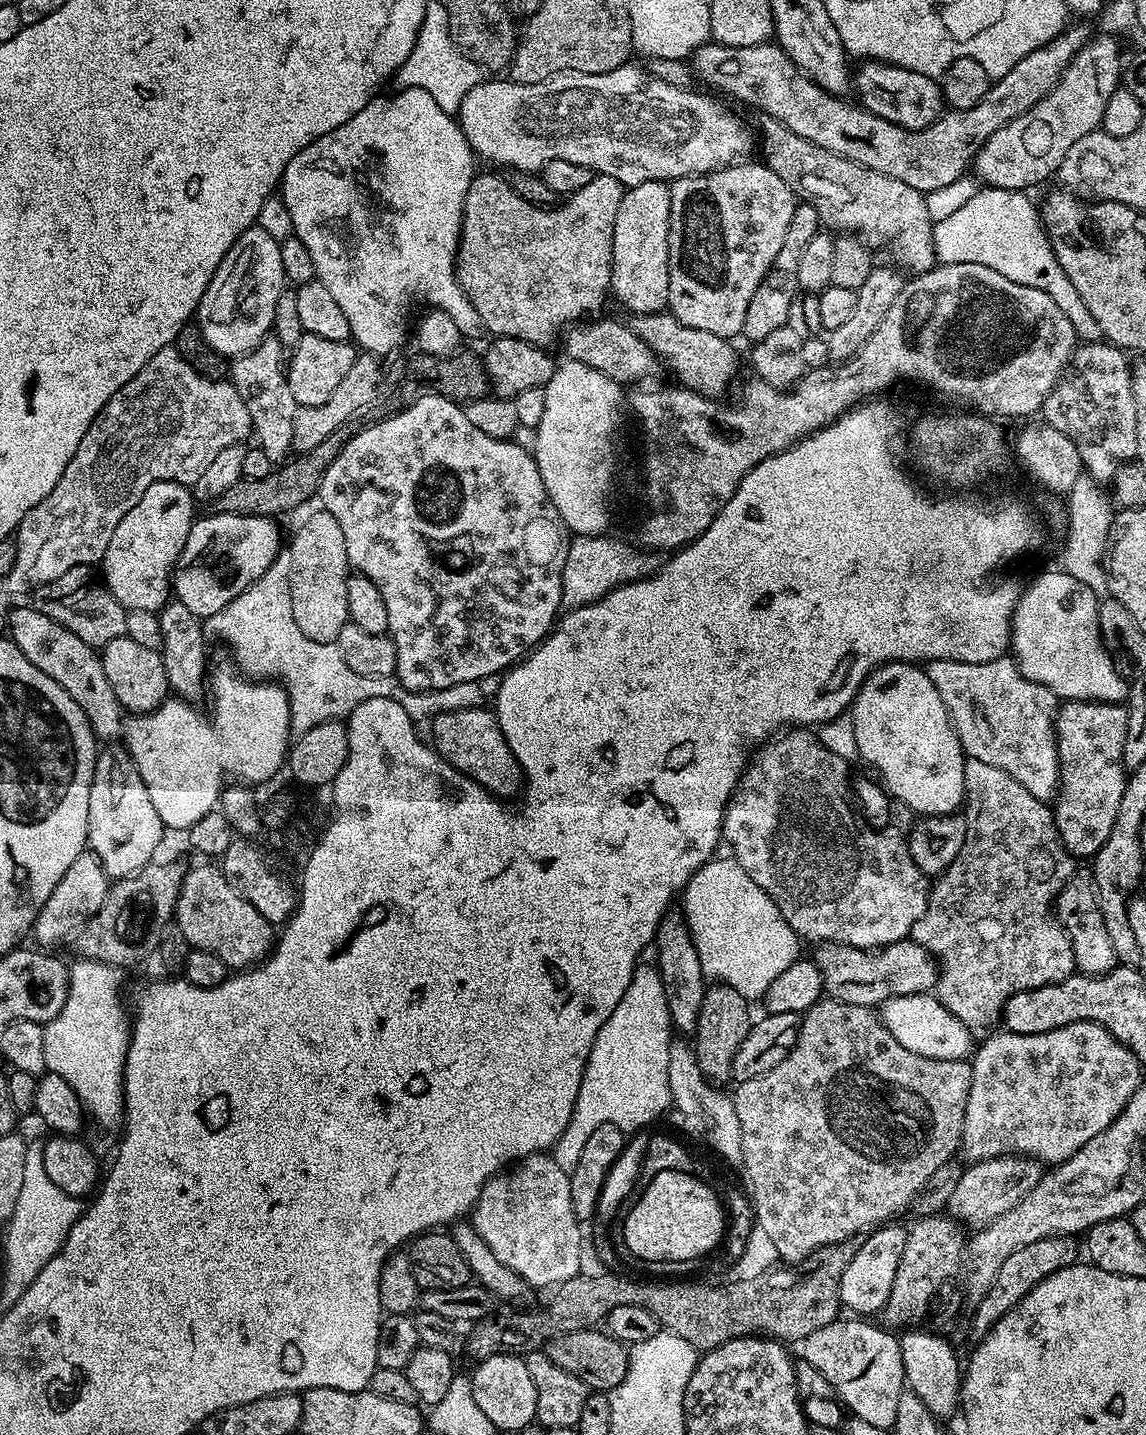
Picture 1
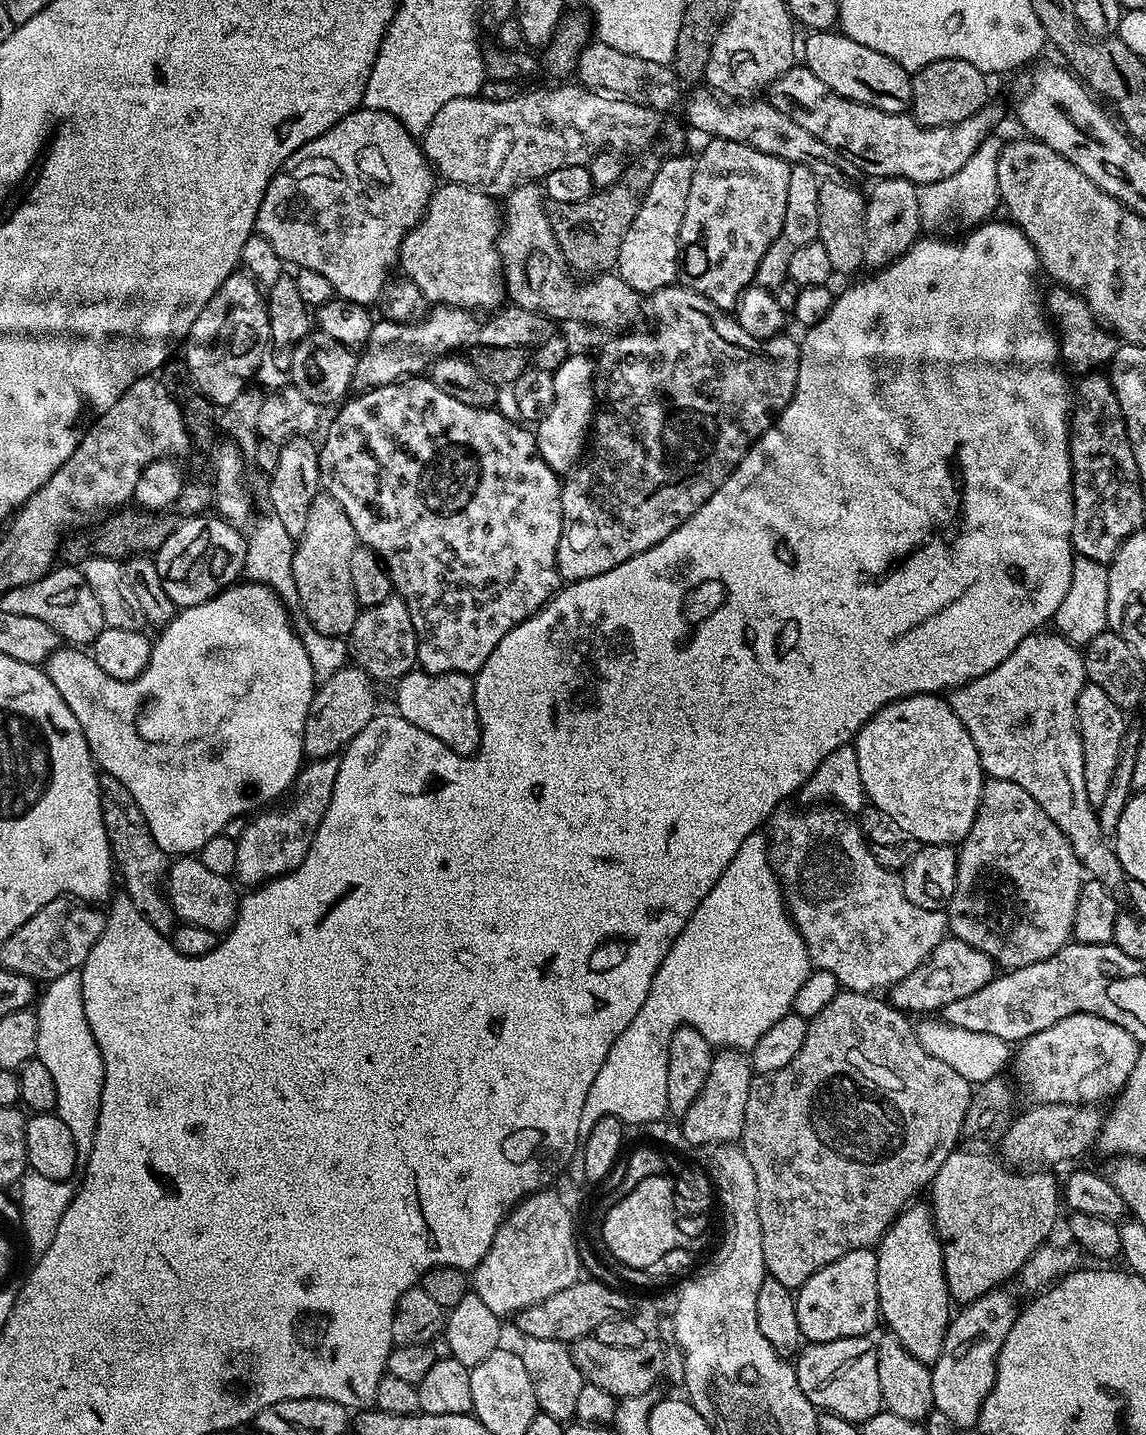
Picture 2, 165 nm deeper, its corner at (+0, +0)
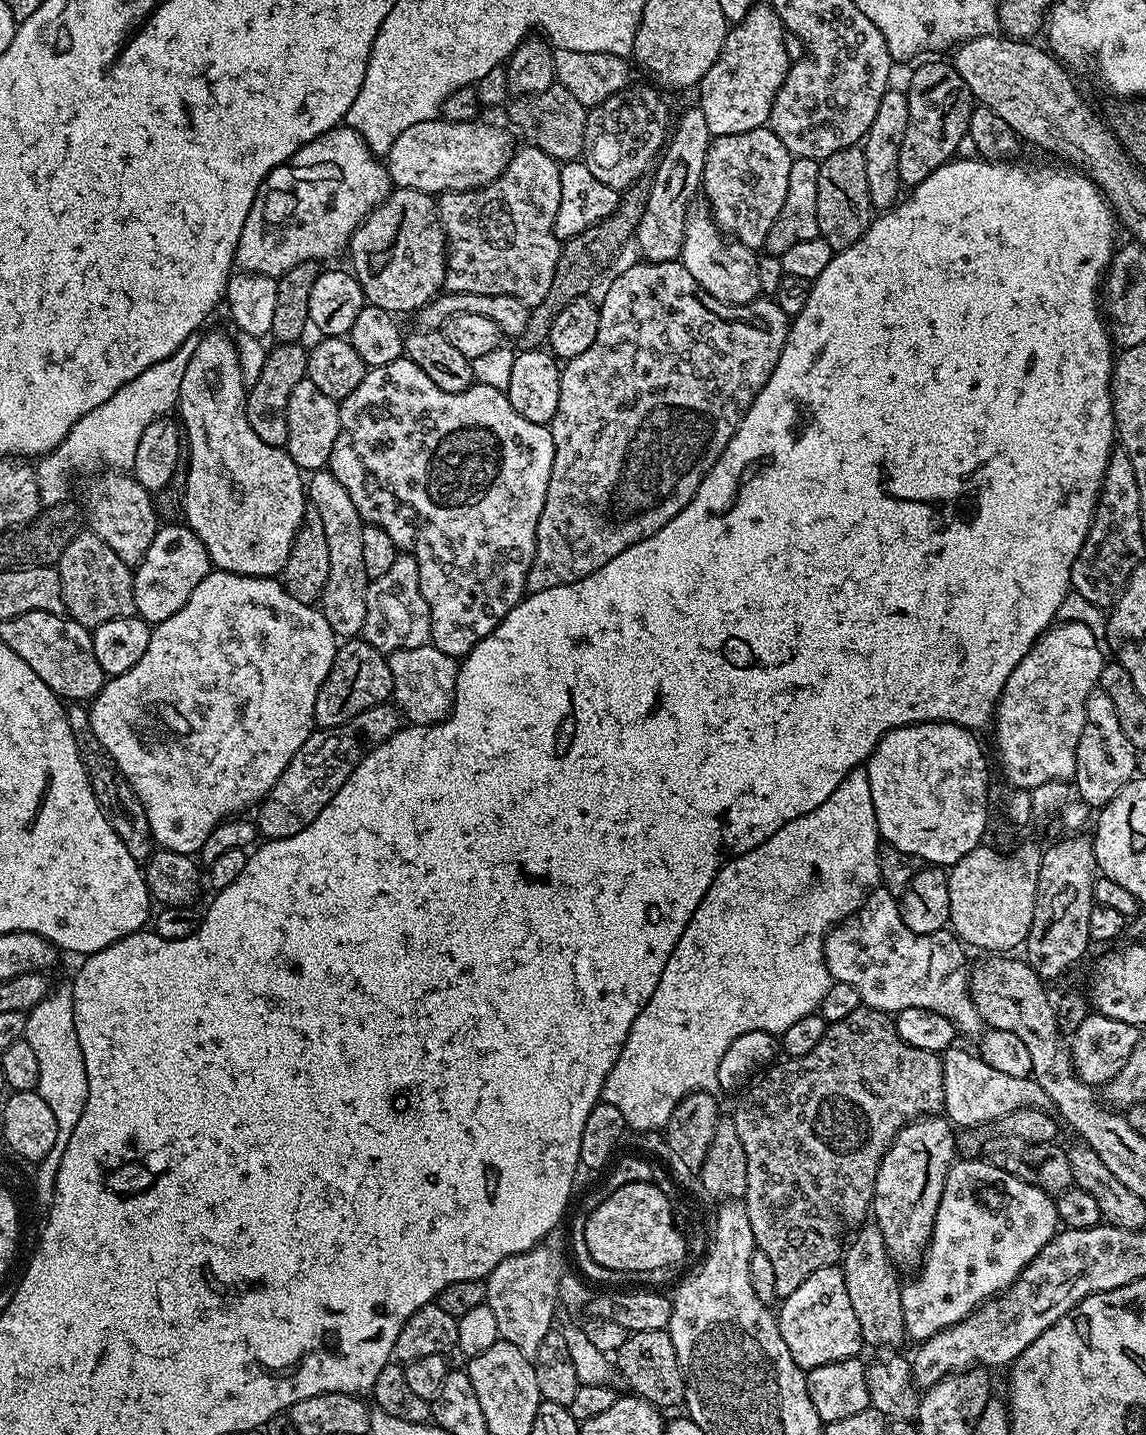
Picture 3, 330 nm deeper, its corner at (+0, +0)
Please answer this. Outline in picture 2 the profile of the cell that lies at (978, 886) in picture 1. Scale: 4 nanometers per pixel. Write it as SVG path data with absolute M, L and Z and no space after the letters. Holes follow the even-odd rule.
M985 779L980 795L980 805L974 818L974 826L970 830L970 834L959 845L956 857L956 892L946 909L951 935L957 940L982 950L982 954L986 954L992 959L993 964L1004 970L1042 962L1046 958L1058 954L1058 950L1062 950L1064 945L1073 939L1072 923L1074 914L1078 910L1078 894L1082 890L1085 879L1085 870L1078 862L1066 834L1062 834L1062 830L1058 830L1058 826L1054 826L1054 822L1050 822L1050 814L1046 814L1046 810L1042 810L1042 806L1038 806L1038 802L1034 802L1034 798L1030 798L1030 794L1026 794L1026 790L1022 790L1022 786L1014 786L1014 782Z

